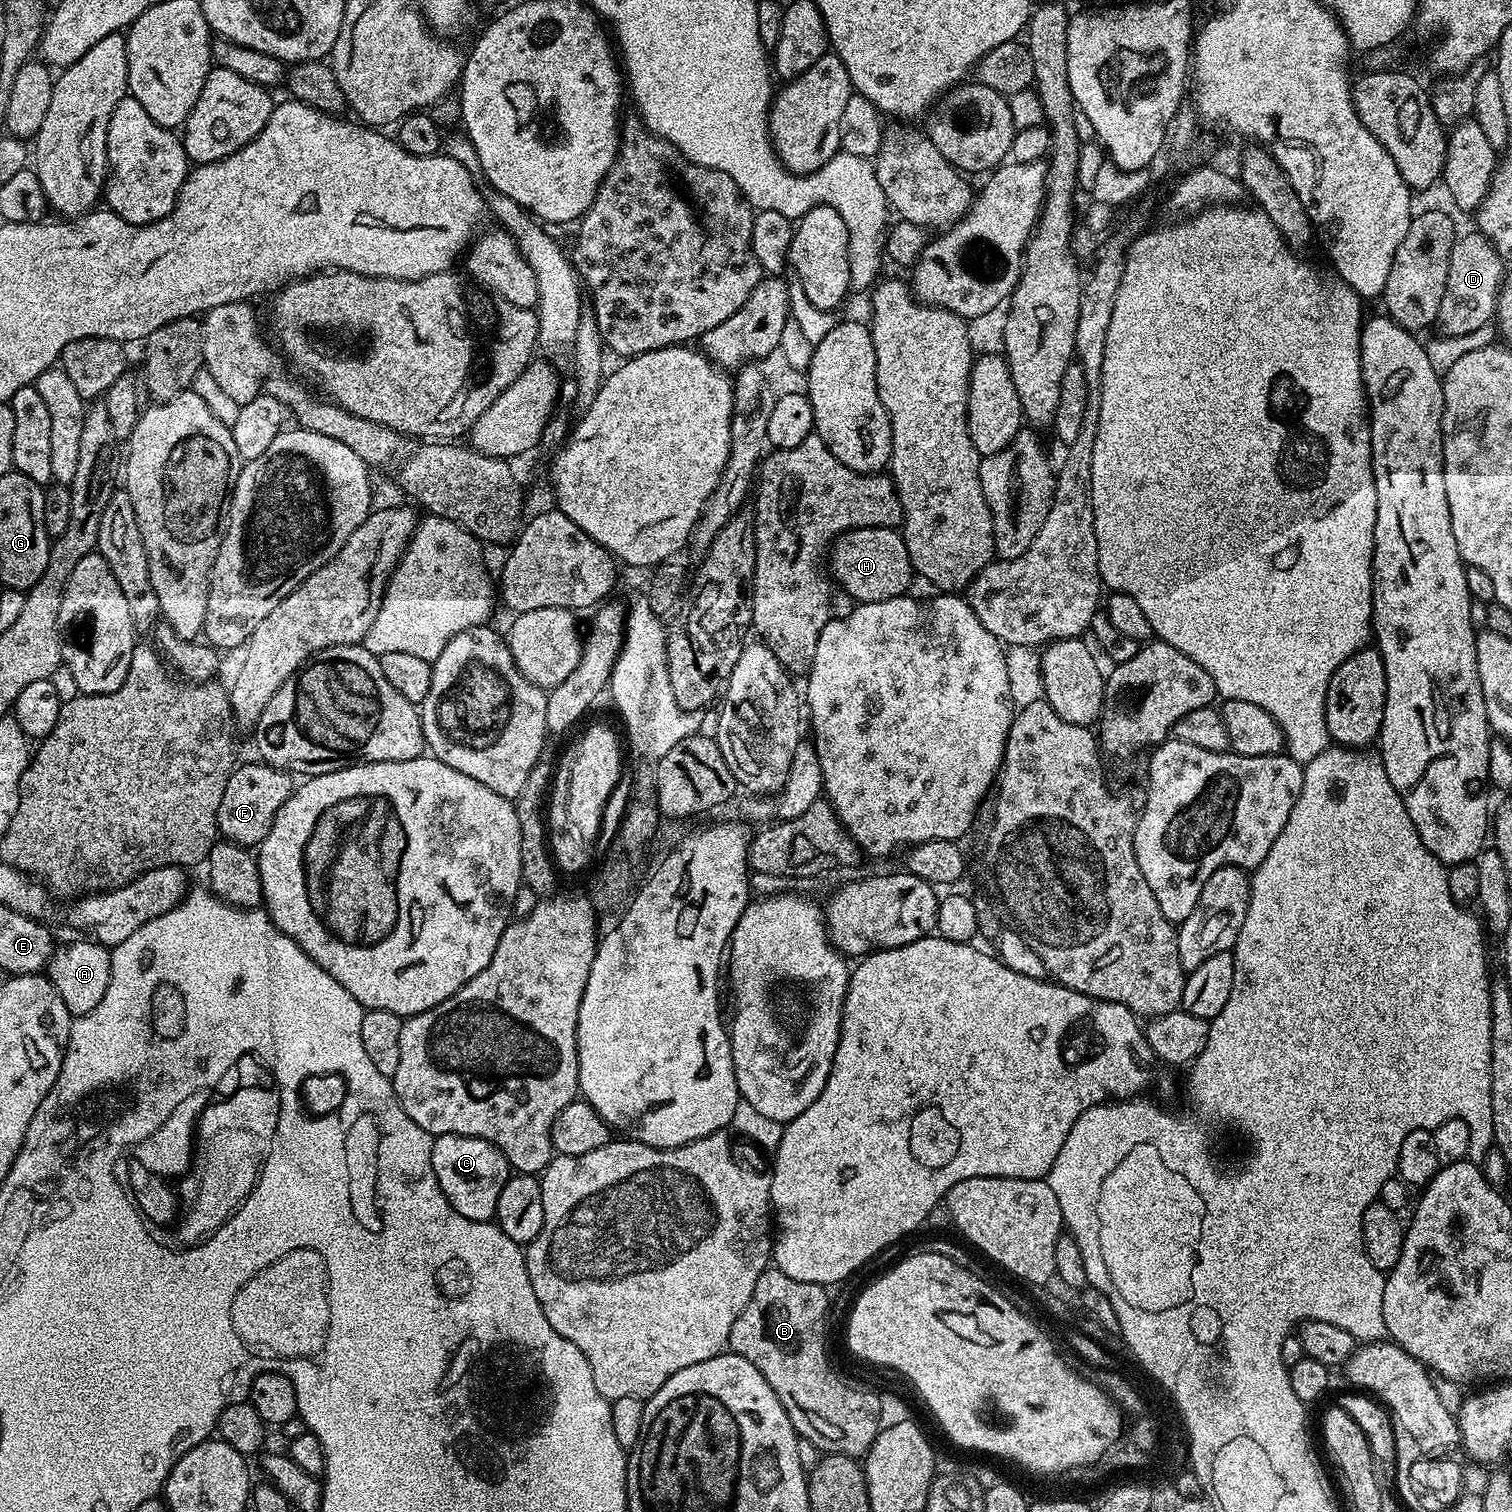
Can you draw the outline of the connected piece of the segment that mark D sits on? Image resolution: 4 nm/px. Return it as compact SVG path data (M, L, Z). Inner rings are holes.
M1478 230L1457 235L1450 254L1450 274L1446 274L1446 294L1436 315L1436 324L1445 336L1458 336L1486 326L1496 315L1500 286L1506 279L1506 261Z

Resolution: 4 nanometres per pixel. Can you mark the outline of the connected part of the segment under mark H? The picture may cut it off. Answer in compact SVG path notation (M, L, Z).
M856 528L843 532L834 541L834 579L856 602L886 602L909 591L914 581L910 554L903 535L895 528Z

